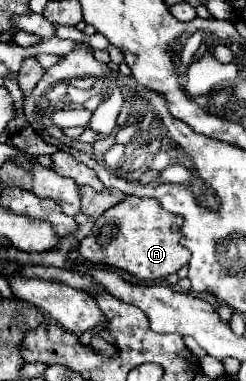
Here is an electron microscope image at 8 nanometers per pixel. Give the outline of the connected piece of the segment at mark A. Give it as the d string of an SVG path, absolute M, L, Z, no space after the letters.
M125 197L95 221L89 237L79 243L79 255L91 265L123 269L143 281L163 279L189 263L191 251L179 243L181 227L183 219L179 215L165 213L165 209L161 209L155 199Z

